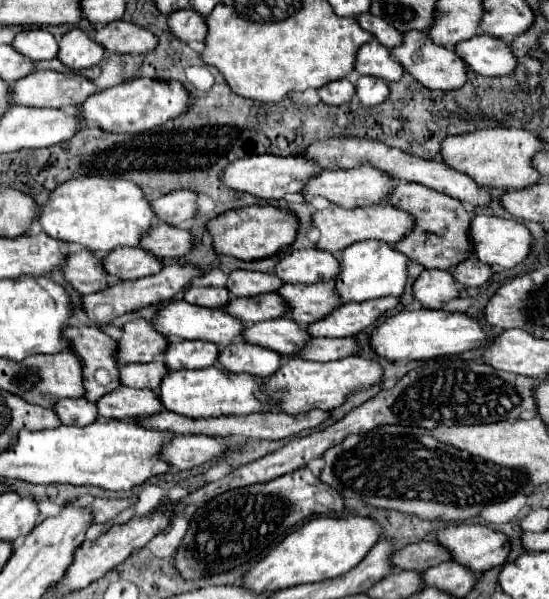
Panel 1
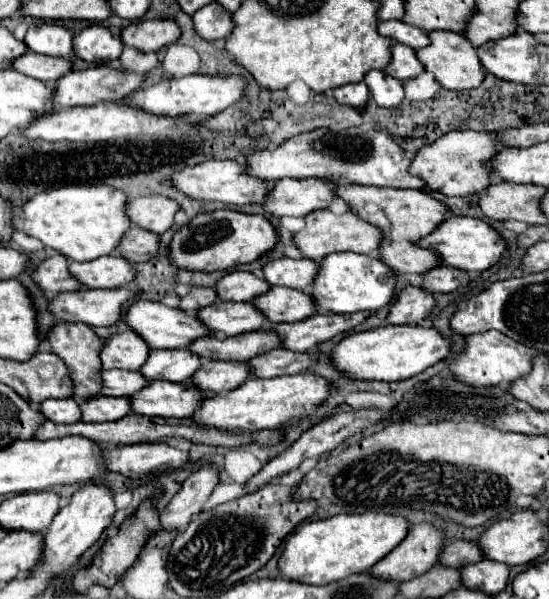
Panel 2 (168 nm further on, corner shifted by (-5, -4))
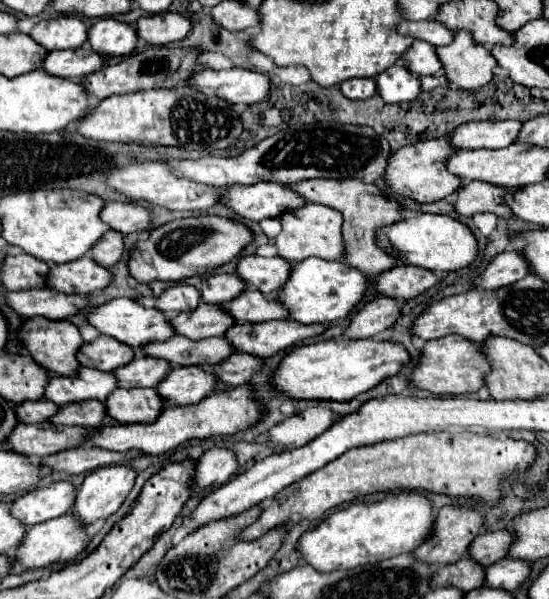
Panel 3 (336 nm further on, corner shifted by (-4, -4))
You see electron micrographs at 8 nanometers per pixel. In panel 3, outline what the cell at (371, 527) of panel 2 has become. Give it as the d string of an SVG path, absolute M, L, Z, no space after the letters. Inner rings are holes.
M399 492L375 504L351 504L333 512L317 528L307 530L299 538L297 552L317 572L349 570L415 550L431 534L431 526L433 512L429 500L417 492Z

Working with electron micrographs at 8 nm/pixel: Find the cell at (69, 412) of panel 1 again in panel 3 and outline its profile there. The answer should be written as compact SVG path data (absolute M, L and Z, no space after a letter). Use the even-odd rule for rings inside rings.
M41 398L35 402L23 402L17 406L17 418L27 424L39 424L39 422L49 422L49 416L57 412L57 404Z

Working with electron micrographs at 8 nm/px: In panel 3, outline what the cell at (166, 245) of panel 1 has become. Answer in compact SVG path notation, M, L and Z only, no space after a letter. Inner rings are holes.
M105 232L105 236L91 248L91 254L93 254L93 260L97 264L105 264L105 268L113 268L121 256L123 256L123 234L121 232Z

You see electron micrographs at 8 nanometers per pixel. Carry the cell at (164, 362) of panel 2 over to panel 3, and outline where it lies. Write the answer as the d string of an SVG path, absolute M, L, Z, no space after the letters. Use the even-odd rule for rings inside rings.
M151 356L133 358L129 364L115 370L121 388L155 388L169 370L175 368L167 360L157 360Z

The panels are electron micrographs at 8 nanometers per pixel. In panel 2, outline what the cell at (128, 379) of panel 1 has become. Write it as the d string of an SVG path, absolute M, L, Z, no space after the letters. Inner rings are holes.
M102 370L102 390L98 396L132 396L144 388L148 380L140 372L130 370Z

